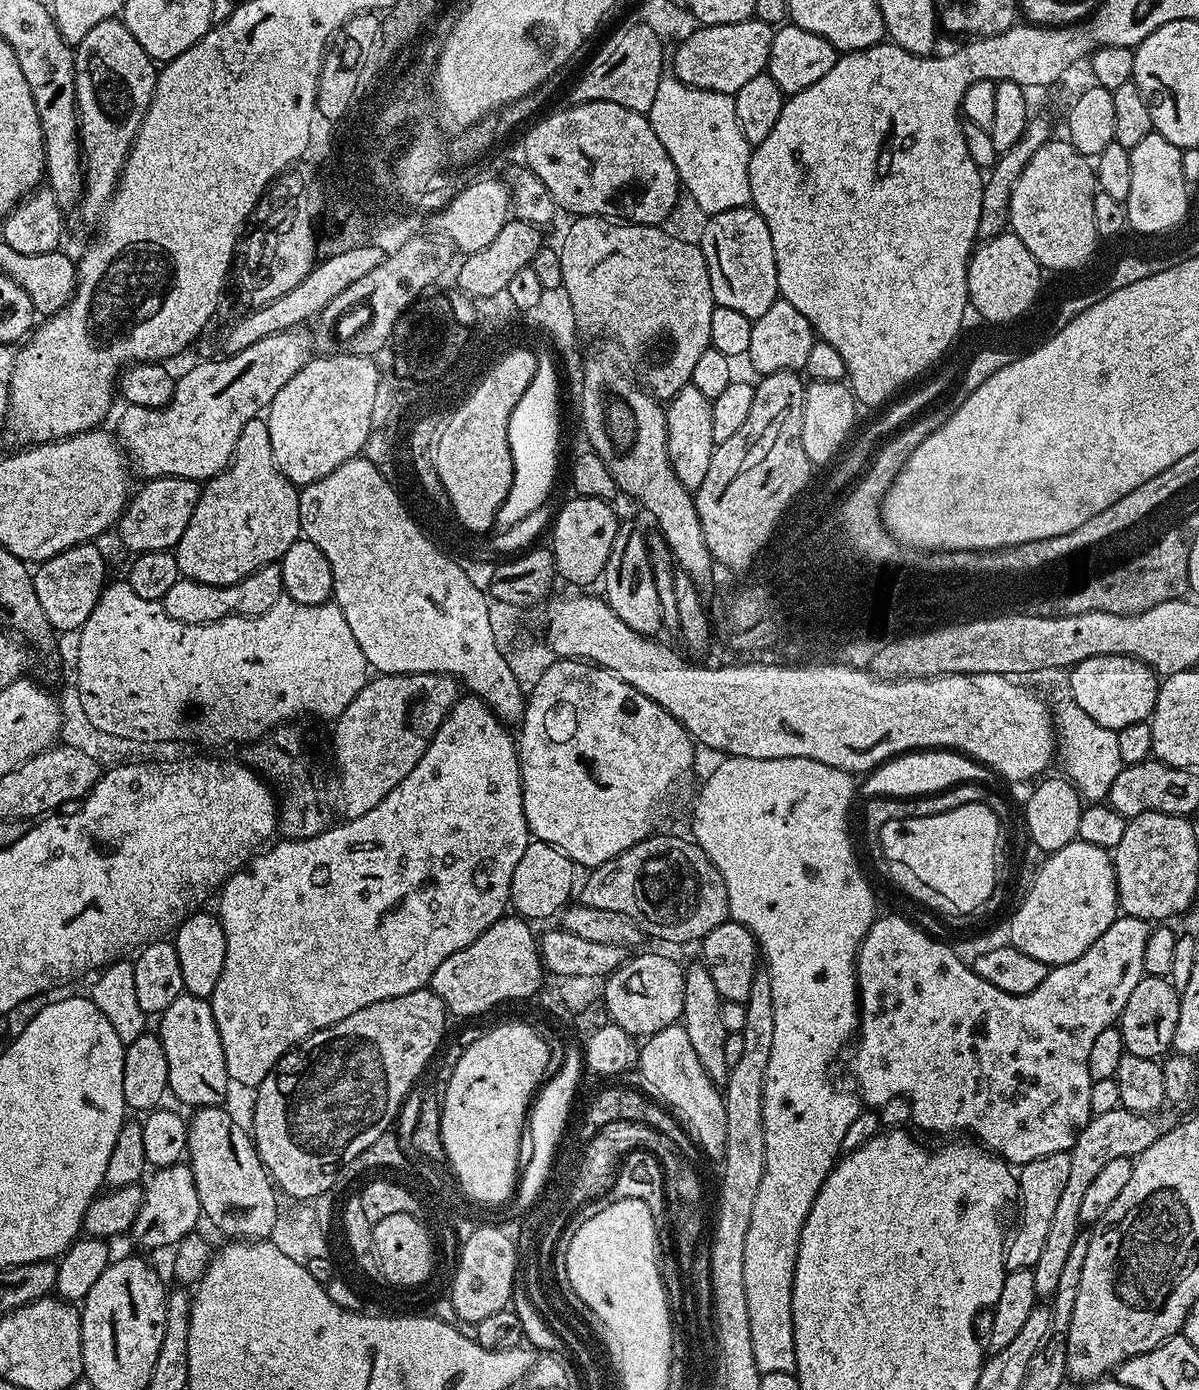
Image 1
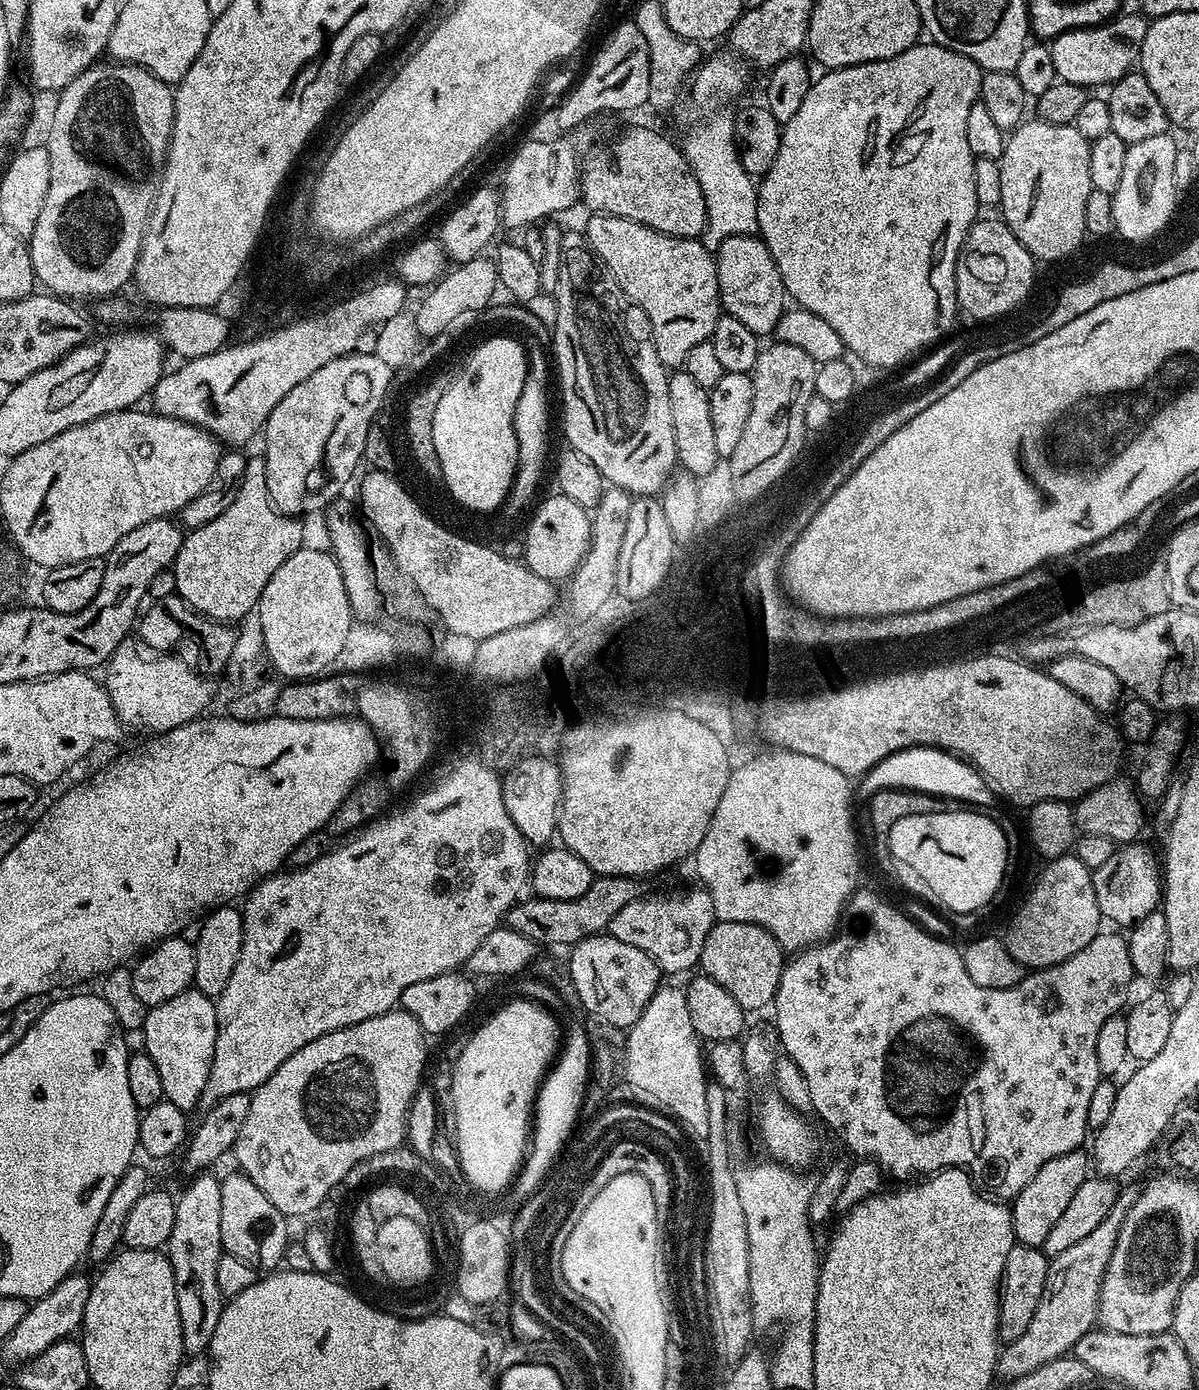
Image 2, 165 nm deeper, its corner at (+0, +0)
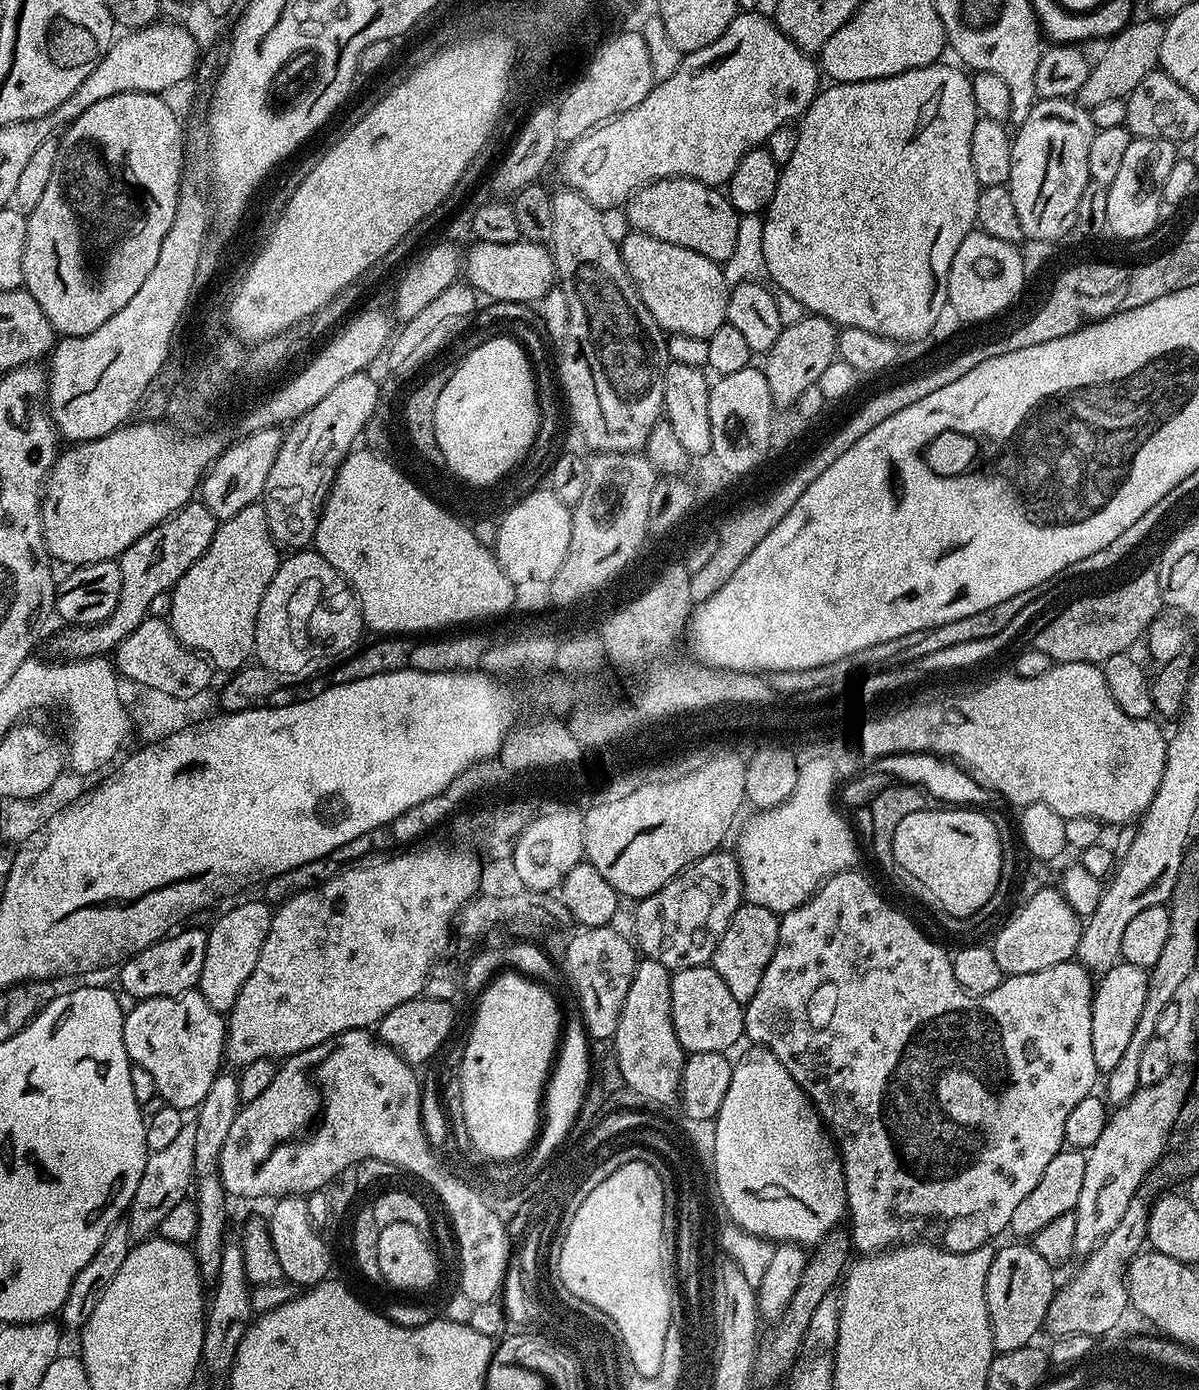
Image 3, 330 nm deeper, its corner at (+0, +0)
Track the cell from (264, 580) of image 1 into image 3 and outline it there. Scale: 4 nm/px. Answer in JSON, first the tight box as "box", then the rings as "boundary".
{"box":[114,618,214,702],"boundary":[[[145,618],[132,633],[120,643],[114,653],[115,671],[121,677],[134,679],[143,685],[162,688],[166,695],[178,695],[187,702],[199,694],[212,680],[214,669],[199,652],[192,651],[172,633],[167,619]]]}

